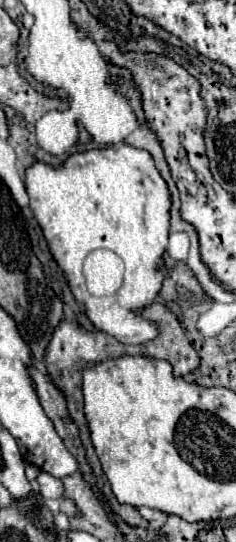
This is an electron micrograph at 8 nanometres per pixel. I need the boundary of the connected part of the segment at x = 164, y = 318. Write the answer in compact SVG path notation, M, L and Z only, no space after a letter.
M153 302L149 308L145 308L145 316L153 318L153 322L161 326L161 334L153 342L143 344L141 354L167 360L173 364L177 376L191 376L199 368L199 356L193 350L179 316L163 302Z

